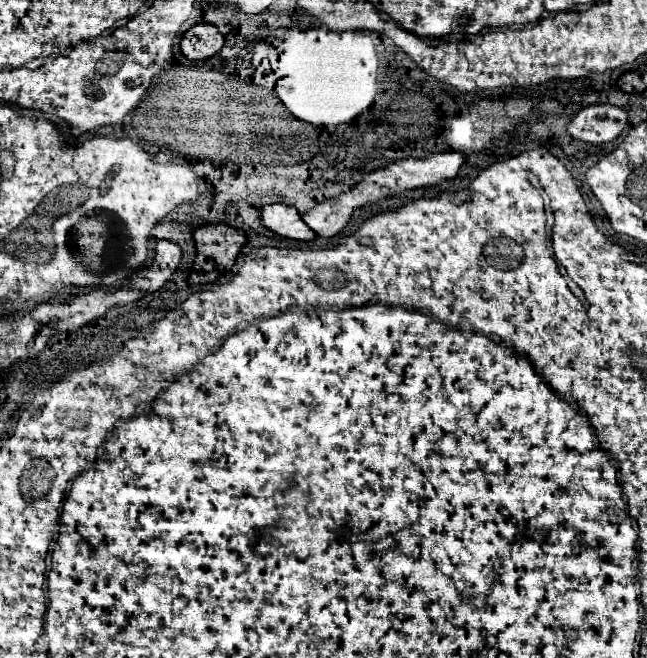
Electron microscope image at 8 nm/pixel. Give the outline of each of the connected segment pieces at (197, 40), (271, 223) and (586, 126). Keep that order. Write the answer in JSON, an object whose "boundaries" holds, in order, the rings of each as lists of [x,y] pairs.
{"boundaries":[[[[200,23],[184,33],[180,49],[182,55],[188,57],[190,61],[204,61],[216,55],[222,49],[222,45],[224,45],[222,33],[214,25]]],[[[278,203],[264,205],[260,213],[260,225],[288,239],[300,239],[300,241],[314,239],[314,233],[310,231],[310,227],[302,223],[302,217],[298,211],[294,211],[294,207],[286,207]]],[[[590,105],[580,109],[566,131],[584,143],[612,143],[626,127],[628,113],[614,105]]]]}

